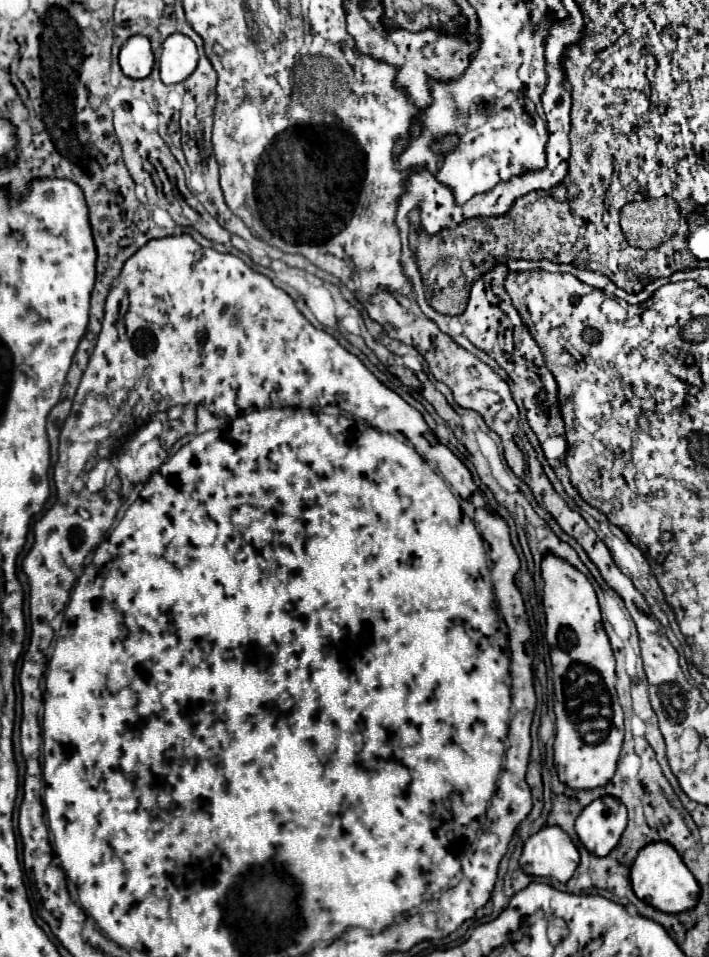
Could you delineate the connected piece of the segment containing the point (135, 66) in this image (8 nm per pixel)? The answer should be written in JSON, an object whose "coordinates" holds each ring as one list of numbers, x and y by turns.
{"coordinates":[[144,35,130,37,120,49,120,67,130,79,144,79,154,67,150,41]]}

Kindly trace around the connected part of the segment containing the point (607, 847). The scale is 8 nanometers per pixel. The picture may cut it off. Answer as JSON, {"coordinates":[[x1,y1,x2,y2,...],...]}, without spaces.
{"coordinates":[[614,799,614,813,602,801,592,801,576,819,576,833,580,843,596,857,606,857,620,841,626,829,626,807]]}

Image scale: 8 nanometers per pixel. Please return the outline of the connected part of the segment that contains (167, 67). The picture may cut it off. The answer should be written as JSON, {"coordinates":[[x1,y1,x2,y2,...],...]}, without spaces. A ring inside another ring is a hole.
{"coordinates":[[174,33,162,43,162,47,164,51,160,57,160,77,166,85,180,83,188,75,192,75,198,63,198,53,190,37]]}

